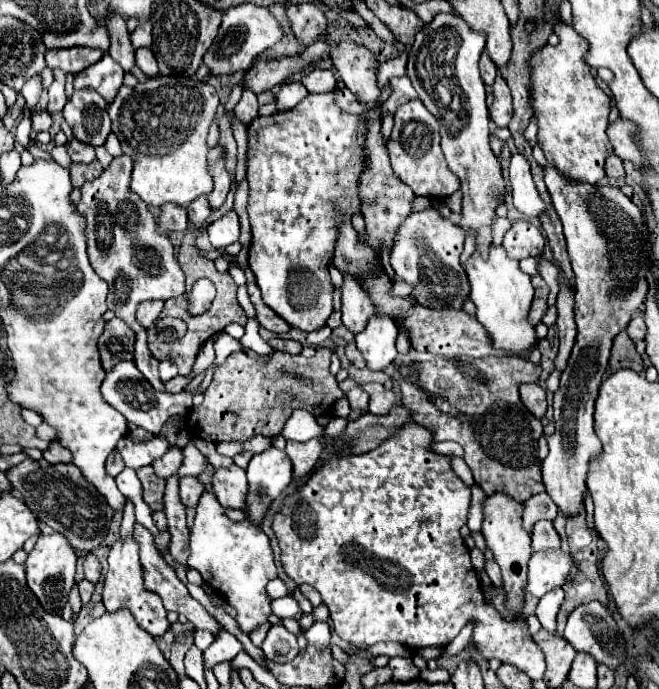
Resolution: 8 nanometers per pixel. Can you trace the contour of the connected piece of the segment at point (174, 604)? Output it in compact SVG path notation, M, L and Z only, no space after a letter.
M135 524L135 538L137 538L139 546L141 546L141 566L145 568L145 576L149 578L149 580L147 580L149 590L153 590L153 592L157 592L157 594L161 596L163 606L165 606L169 612L185 614L187 620L193 622L197 630L209 630L209 632L217 634L217 630L219 630L219 622L217 622L211 614L207 614L207 610L205 610L195 598L191 598L187 586L177 578L175 570L173 570L173 568L163 560L163 556L159 554L159 550L157 550L157 546L155 546L155 540L153 540L153 536L149 534L149 530L143 528L141 524Z

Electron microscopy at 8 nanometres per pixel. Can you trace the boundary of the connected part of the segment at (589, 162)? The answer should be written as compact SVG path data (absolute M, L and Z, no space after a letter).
M559 22L555 26L555 34L559 36L557 46L545 46L539 52L533 54L531 58L531 106L535 110L537 122L539 122L539 132L537 132L537 142L541 150L545 152L545 158L553 162L565 176L589 184L597 184L605 176L605 152L609 152L609 140L605 136L607 128L607 118L609 118L609 106L611 98L597 86L595 78L589 72L589 66L585 62L585 54L589 50L589 42L581 38L575 28L565 26Z

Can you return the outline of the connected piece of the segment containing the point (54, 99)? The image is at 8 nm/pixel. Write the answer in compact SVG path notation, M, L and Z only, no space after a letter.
M53 70L55 72L55 80L53 80L53 84L49 86L49 104L47 104L47 112L49 114L57 114L57 112L61 112L63 110L63 106L65 106L65 100L67 100L67 96L65 96L65 74L63 72L57 72L57 70Z

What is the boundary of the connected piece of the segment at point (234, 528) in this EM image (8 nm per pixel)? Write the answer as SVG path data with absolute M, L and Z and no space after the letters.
M203 492L191 526L189 550L191 554L187 558L187 566L199 570L205 584L237 610L235 620L245 634L251 634L257 626L269 622L271 596L265 586L269 580L277 578L277 566L271 542L261 528L249 524L247 520L229 520L213 492Z

